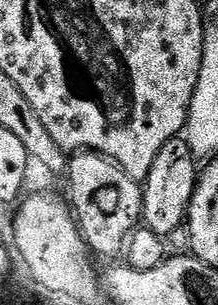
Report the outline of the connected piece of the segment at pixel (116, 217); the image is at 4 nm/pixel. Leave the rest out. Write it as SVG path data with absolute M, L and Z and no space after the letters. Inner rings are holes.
M78 152L67 160L68 203L75 211L85 243L101 256L117 256L126 251L129 236L142 223L142 185L133 180L111 158L98 152Z

